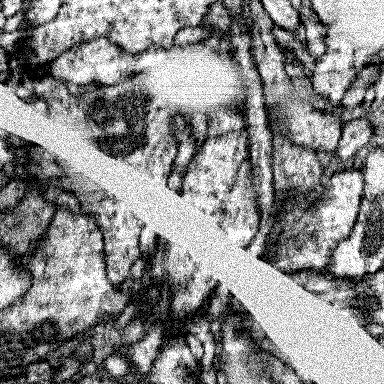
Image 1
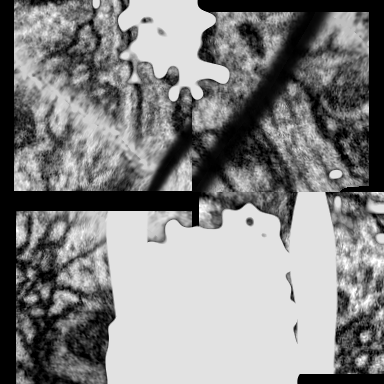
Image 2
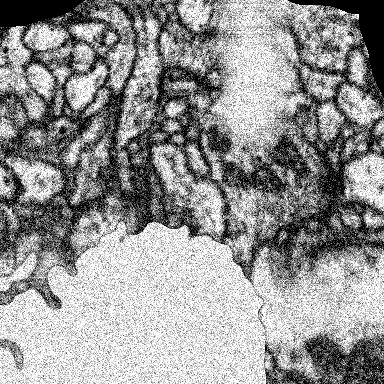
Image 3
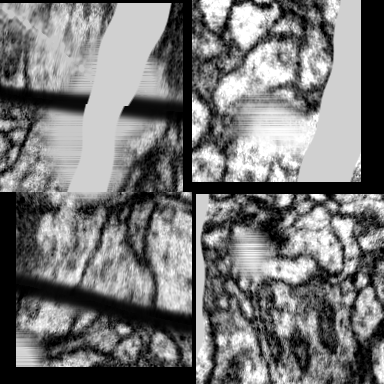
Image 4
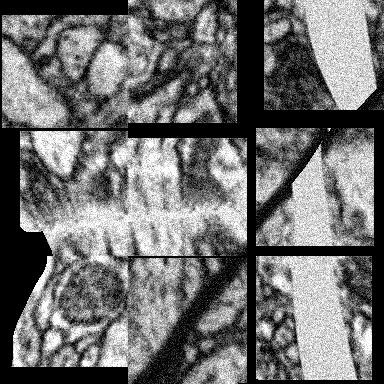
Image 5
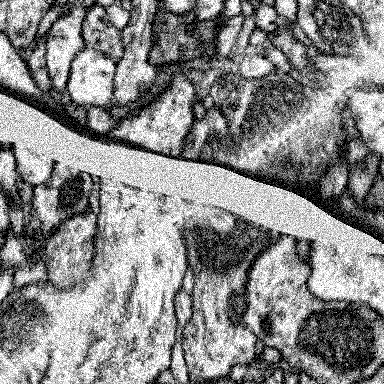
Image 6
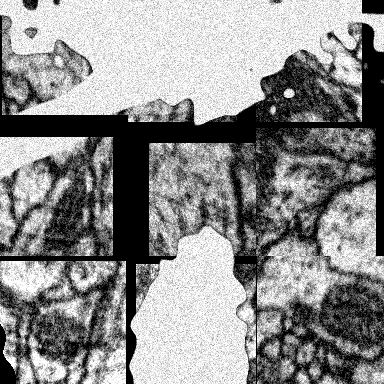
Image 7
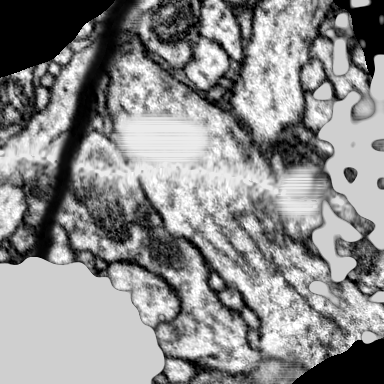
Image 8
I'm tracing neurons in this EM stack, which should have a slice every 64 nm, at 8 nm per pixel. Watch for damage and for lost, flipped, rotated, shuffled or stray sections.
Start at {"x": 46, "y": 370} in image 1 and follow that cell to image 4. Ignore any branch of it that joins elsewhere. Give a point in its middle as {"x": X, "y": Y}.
{"x": 164, "y": 349}

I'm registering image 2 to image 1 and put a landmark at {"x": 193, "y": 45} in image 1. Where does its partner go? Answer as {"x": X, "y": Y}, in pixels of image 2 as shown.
{"x": 70, "y": 67}

